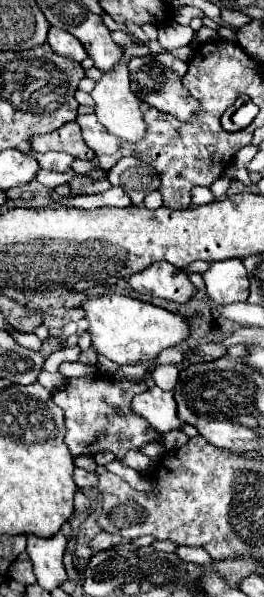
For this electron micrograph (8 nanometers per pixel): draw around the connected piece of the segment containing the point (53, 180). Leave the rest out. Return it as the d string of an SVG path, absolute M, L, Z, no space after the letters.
M41 168L41 170L37 172L35 180L37 180L37 182L41 182L45 188L55 188L55 186L59 186L59 184L69 182L73 176L81 176L81 174L77 174L77 172L59 174L59 172L51 172L51 170L43 170L43 168Z

